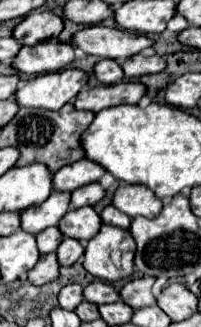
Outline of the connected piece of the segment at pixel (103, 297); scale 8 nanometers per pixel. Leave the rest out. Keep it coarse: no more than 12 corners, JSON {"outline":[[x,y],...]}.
{"outline":[[96,280],[84,288],[84,300],[100,306],[118,302],[112,284]]}

